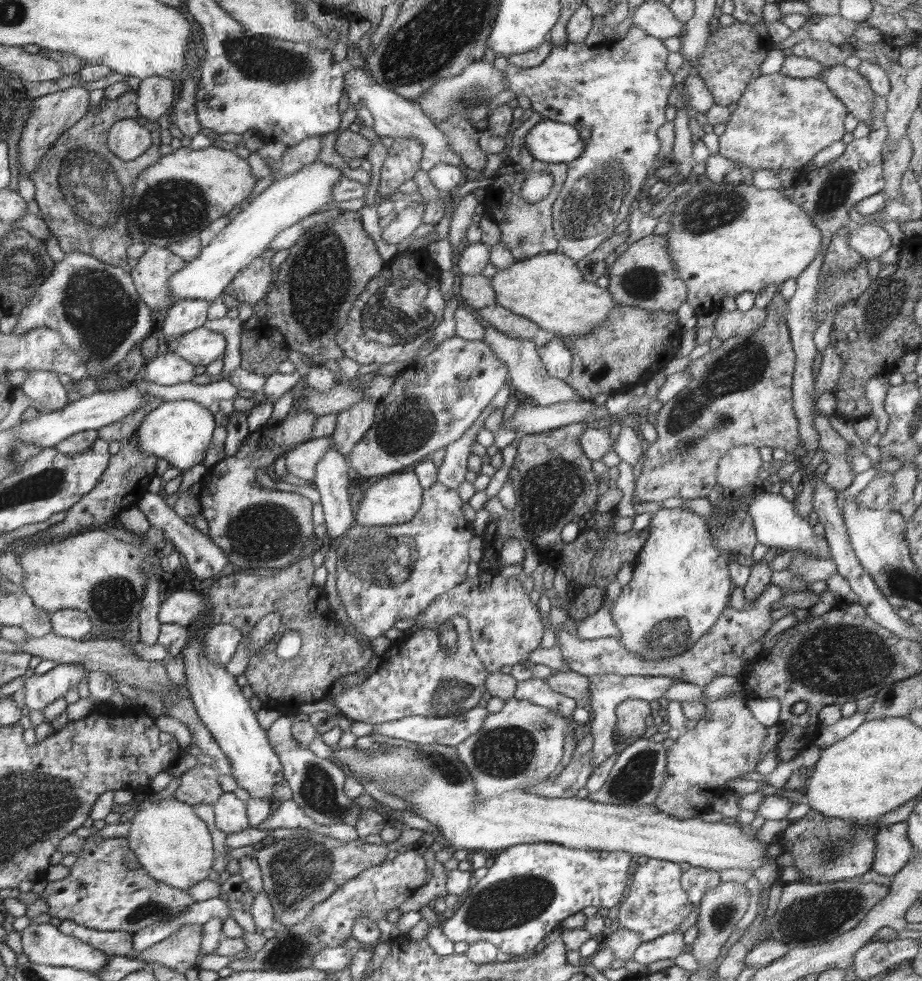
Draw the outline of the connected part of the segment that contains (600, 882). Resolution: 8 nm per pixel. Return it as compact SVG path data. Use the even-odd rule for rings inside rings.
M551 842L506 848L497 855L483 879L472 884L467 898L447 914L448 918L442 922L442 930L446 938L455 943L488 941L513 958L527 956L568 916L580 912L586 906L600 909L618 904L624 898L624 890L628 886L630 862L632 856L626 851L574 850Z

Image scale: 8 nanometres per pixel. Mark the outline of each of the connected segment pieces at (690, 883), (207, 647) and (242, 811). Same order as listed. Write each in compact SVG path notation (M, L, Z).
M691 866L681 874L682 888L688 894L690 902L699 906L708 890L716 890L720 886L720 873L704 867Z
M231 624L212 625L204 636L204 651L208 661L226 665L238 650L244 632Z
M224 793L213 804L216 828L228 834L243 832L249 828L248 814L246 814L246 802L234 795Z

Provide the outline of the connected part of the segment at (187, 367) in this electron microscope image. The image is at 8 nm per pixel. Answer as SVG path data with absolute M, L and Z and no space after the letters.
M172 353L162 354L150 359L142 370L140 380L156 384L175 385L190 381L195 377L195 364Z

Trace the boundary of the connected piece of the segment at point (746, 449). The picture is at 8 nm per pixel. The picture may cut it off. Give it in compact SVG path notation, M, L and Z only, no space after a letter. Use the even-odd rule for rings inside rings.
M752 445L737 446L729 449L721 458L717 470L717 486L720 490L732 490L752 484L758 478L762 458L758 447Z

